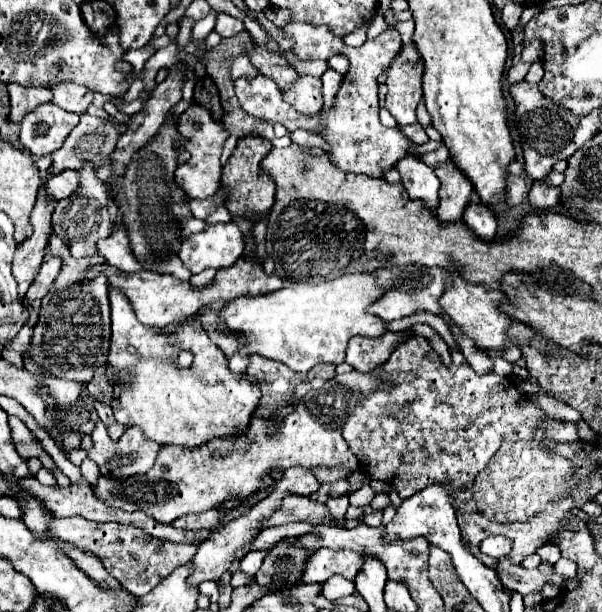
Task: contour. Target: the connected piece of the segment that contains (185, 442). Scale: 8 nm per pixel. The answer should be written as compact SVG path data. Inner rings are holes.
M110 288L110 306L112 306L112 340L110 340L110 352L108 352L108 378L114 388L114 416L124 426L138 426L146 434L146 438L166 446L166 444L178 444L178 446L200 446L202 442L208 442L218 436L232 436L238 432L244 432L248 426L252 412L260 400L260 390L256 386L256 380L248 380L246 376L234 376L228 370L224 354L218 350L218 346L208 338L204 330L198 330L190 324L176 326L172 334L160 332L158 328L140 324L136 314L132 312L130 300L118 290ZM128 348L134 348L136 352L128 352ZM180 350L190 350L194 354L194 362L188 368L176 368L174 360L180 354Z

